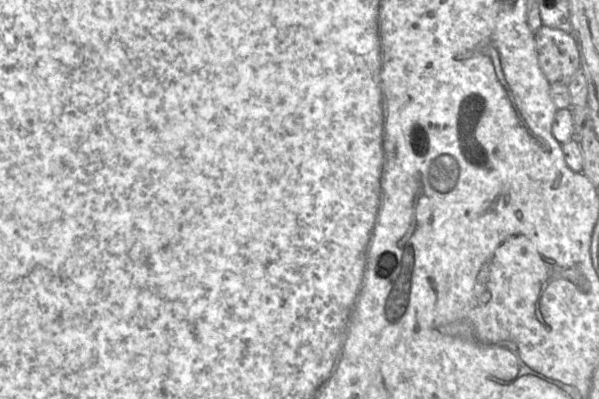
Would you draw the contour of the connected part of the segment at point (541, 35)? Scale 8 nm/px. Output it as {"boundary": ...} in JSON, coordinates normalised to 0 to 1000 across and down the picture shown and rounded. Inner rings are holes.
{"boundary":[[[903,65],[893,85],[898,160],[917,208],[950,206],[970,173],[970,130],[958,85]]]}

